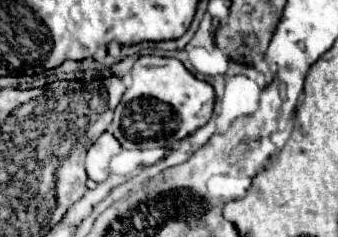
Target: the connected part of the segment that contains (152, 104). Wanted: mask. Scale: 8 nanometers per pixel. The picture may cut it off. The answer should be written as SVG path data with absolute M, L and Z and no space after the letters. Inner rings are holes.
M140 56L132 66L132 84L124 92L114 110L110 132L118 138L122 148L146 150L156 146L172 148L182 138L202 128L214 110L214 88L206 80L198 80L176 58Z

